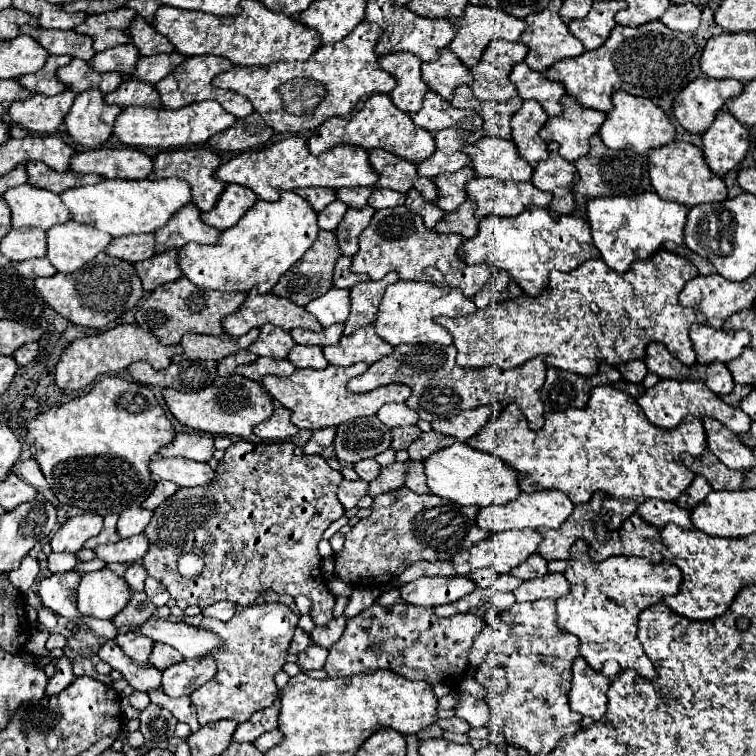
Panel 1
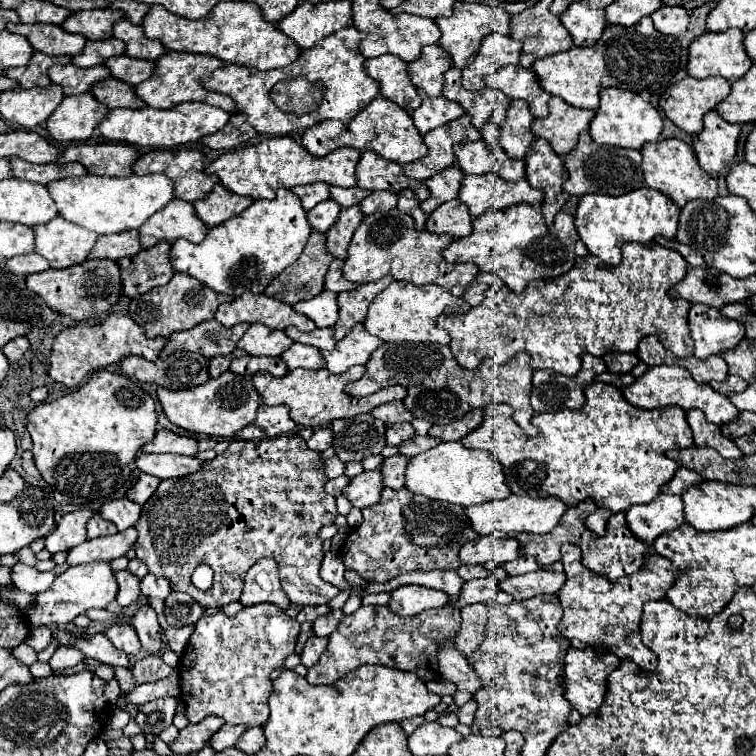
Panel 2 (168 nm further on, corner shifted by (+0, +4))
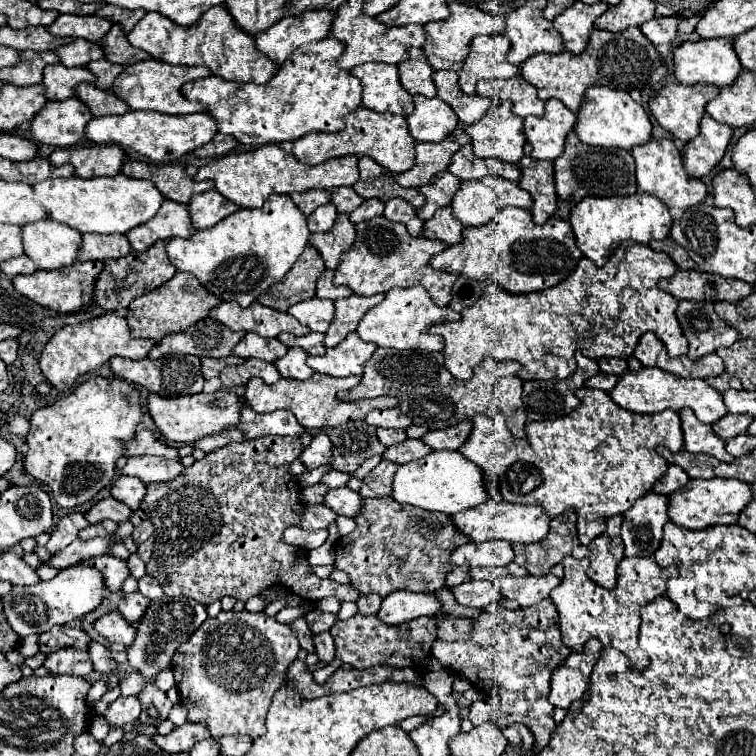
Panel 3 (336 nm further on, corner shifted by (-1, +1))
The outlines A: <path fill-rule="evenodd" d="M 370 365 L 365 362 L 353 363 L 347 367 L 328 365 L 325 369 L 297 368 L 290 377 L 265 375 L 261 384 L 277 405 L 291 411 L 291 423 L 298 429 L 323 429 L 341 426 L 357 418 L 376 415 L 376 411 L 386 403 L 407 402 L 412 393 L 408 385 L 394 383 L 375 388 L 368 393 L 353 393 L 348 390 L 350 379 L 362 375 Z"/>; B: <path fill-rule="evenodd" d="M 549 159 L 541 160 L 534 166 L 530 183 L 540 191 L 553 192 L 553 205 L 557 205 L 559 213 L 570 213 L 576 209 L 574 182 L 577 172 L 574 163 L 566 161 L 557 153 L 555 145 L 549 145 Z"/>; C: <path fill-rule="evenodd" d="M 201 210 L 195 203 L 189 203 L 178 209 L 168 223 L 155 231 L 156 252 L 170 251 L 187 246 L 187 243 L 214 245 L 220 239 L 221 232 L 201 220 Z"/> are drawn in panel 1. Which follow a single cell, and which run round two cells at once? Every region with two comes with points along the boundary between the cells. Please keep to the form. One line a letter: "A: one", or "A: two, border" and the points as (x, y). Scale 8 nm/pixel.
A: one
B: one
C: one

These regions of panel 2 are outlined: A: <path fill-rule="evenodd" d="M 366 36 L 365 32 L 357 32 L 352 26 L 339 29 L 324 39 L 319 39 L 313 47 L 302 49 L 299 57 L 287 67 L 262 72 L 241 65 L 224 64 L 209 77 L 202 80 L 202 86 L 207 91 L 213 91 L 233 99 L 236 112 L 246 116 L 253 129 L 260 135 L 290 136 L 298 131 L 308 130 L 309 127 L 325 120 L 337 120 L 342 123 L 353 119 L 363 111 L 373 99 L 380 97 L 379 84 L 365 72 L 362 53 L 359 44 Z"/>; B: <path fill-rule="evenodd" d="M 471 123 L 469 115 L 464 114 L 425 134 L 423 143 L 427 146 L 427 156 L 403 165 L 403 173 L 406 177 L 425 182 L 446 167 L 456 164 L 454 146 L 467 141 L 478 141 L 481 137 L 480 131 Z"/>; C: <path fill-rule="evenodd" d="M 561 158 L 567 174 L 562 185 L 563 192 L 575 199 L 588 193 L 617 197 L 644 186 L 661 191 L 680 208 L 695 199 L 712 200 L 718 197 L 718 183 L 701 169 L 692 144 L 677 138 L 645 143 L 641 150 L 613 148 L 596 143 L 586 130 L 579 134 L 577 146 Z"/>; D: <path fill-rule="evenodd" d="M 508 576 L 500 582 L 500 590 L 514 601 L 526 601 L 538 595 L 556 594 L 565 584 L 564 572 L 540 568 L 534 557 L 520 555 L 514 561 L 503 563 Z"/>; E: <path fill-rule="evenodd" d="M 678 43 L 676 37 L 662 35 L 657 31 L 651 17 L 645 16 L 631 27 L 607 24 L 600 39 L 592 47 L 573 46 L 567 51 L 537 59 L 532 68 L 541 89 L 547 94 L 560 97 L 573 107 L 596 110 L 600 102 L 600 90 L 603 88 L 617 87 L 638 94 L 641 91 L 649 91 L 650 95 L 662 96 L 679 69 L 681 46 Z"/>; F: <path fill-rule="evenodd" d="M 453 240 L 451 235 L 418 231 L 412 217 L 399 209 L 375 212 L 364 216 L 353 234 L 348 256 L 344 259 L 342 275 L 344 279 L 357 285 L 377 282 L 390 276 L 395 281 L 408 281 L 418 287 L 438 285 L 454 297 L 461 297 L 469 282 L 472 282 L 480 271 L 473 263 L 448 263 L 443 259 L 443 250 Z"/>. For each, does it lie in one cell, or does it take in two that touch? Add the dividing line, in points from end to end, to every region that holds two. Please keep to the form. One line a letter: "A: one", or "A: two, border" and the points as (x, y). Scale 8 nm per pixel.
A: one
B: one
C: two, border (640, 150), (640, 171), (645, 185)
D: two, border (540, 568), (523, 574), (508, 576)
E: one
F: one

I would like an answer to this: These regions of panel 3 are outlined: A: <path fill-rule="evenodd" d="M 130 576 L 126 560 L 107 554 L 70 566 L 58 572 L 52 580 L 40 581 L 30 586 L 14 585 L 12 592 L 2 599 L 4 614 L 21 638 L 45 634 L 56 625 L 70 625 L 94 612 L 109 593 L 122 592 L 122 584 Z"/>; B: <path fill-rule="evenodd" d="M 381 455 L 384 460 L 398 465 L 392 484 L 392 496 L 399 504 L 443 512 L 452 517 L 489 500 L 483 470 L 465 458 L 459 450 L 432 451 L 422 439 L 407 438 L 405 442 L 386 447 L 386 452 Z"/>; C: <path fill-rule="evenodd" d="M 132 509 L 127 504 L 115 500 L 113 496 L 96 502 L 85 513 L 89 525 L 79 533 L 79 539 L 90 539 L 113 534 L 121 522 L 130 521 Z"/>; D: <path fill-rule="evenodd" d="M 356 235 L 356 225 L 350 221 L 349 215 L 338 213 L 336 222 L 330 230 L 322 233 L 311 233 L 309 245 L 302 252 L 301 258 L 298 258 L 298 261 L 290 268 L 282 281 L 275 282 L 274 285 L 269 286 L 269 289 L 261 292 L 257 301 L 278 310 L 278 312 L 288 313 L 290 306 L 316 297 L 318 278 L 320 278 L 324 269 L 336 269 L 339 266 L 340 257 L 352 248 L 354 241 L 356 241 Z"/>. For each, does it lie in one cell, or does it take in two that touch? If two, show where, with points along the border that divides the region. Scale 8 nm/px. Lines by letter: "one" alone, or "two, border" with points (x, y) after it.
A: two, border (81, 565), (85, 564), (95, 567), (101, 573), (109, 592)
B: two, border (432, 451), (419, 459), (398, 465)
C: two, border (117, 524), (107, 518), (89, 525)
D: two, border (309, 245), (318, 252), (326, 268)

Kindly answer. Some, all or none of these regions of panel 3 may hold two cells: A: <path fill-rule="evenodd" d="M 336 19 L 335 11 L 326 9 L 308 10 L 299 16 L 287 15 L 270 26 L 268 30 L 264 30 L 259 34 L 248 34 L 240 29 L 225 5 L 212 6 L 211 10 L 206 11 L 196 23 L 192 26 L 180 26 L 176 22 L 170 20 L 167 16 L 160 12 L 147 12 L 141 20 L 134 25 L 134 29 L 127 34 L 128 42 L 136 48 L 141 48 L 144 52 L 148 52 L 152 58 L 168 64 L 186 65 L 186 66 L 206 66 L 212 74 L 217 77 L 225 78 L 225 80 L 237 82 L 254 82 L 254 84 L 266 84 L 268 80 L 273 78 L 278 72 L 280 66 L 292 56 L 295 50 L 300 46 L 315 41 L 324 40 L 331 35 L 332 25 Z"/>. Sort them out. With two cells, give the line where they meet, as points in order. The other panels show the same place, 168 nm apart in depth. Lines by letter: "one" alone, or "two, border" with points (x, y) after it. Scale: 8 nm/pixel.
A: two, border (255, 35), (255, 45), (280, 65)

